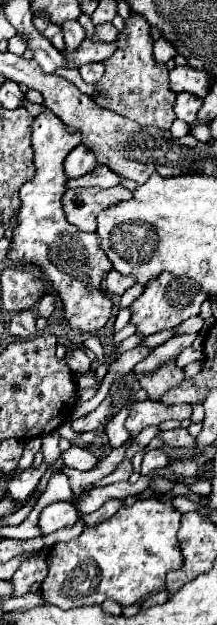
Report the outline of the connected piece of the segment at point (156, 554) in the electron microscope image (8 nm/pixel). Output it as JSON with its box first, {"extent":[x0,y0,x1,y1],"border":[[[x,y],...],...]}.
{"extent":[41,495,183,609],"border":[[[153,495],[133,505],[123,505],[111,519],[83,529],[79,537],[67,543],[53,545],[47,555],[49,573],[41,583],[43,599],[61,609],[101,605],[105,599],[127,607],[145,595],[165,589],[165,575],[183,565],[177,541],[179,521],[181,513],[173,503]]]}

